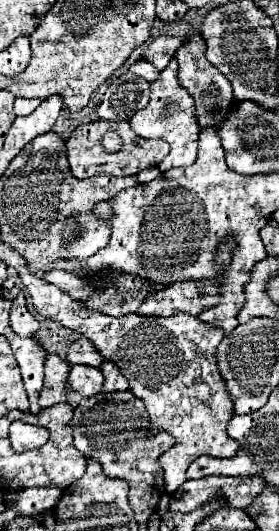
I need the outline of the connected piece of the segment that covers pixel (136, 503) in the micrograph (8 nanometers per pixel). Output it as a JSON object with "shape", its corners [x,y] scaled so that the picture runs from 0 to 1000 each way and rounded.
{"shape":[[[470,736],[427,740],[355,740],[341,748],[312,748],[283,759],[254,789],[269,842],[305,857],[362,868],[369,887],[391,898],[448,902],[470,917],[462,951],[484,966],[556,962],[584,921],[584,883],[570,876],[570,861],[627,838],[627,823],[606,815],[563,815],[556,823],[527,823],[527,770],[513,755],[498,755]]]}

